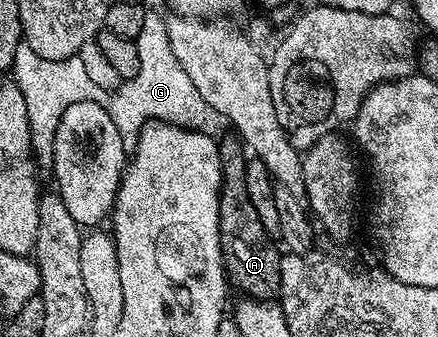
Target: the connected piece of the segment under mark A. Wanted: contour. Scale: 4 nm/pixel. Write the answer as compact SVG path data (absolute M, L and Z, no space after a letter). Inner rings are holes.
M234 135L226 136L219 140L219 153L223 159L223 181L219 191L219 237L223 270L234 291L236 288L243 292L239 294L253 300L274 301L281 286L281 252L265 226L261 226L261 217L249 199L249 190L245 190L248 157L244 145Z

